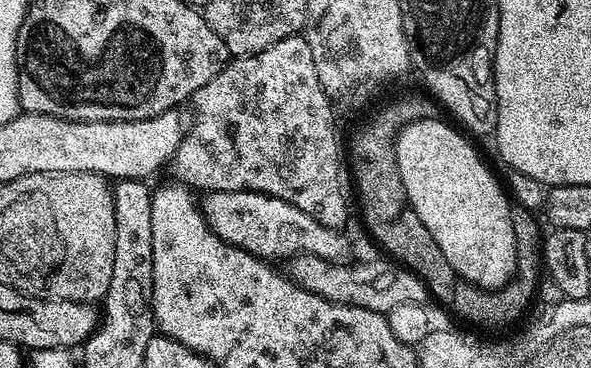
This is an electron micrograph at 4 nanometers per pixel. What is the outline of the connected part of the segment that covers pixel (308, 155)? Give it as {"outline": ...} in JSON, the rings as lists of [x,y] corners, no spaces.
{"outline":[[[304,34],[275,41],[275,45],[254,55],[230,58],[219,74],[194,93],[191,106],[193,123],[191,119],[191,126],[171,160],[176,182],[201,193],[257,191],[290,202],[323,226],[344,228],[349,219],[351,172],[343,154],[343,139],[337,136],[334,104],[326,97],[323,85],[319,85],[311,45],[307,45]]]}

